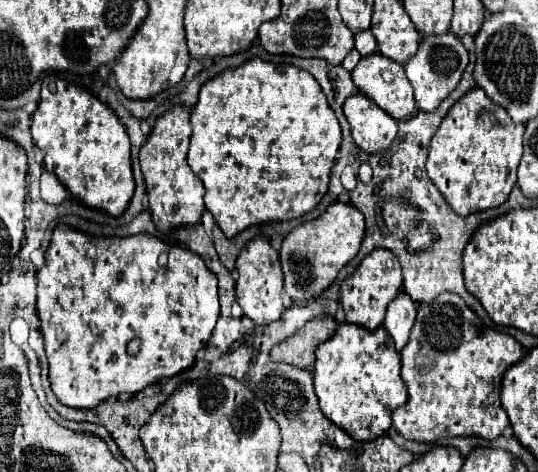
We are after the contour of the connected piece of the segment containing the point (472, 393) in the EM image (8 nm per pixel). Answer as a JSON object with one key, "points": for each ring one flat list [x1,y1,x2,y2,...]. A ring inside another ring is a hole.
{"points":[[438,294,430,304,420,306,410,340,400,352,408,402,392,412,392,426,406,440,416,442,452,436,498,438,508,426,508,416,500,404,500,380,522,356,520,342,484,326,458,294]]}

